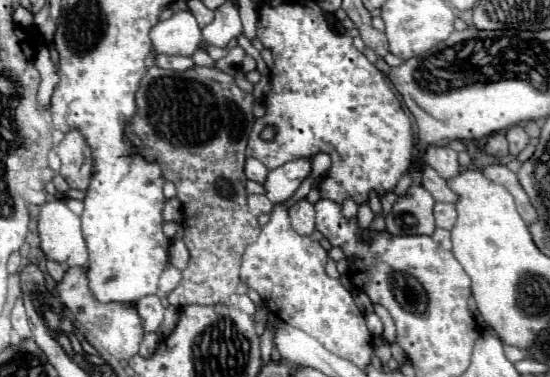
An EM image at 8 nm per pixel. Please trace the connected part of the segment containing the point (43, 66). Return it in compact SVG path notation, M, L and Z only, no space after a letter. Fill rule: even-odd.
M42 46L36 56L34 56L34 66L36 70L40 72L42 76L42 82L40 82L40 88L38 88L38 104L42 110L48 110L48 104L50 104L50 96L52 96L52 90L54 86L58 84L58 70L56 66L52 64L50 60L50 54L48 54L48 48Z

